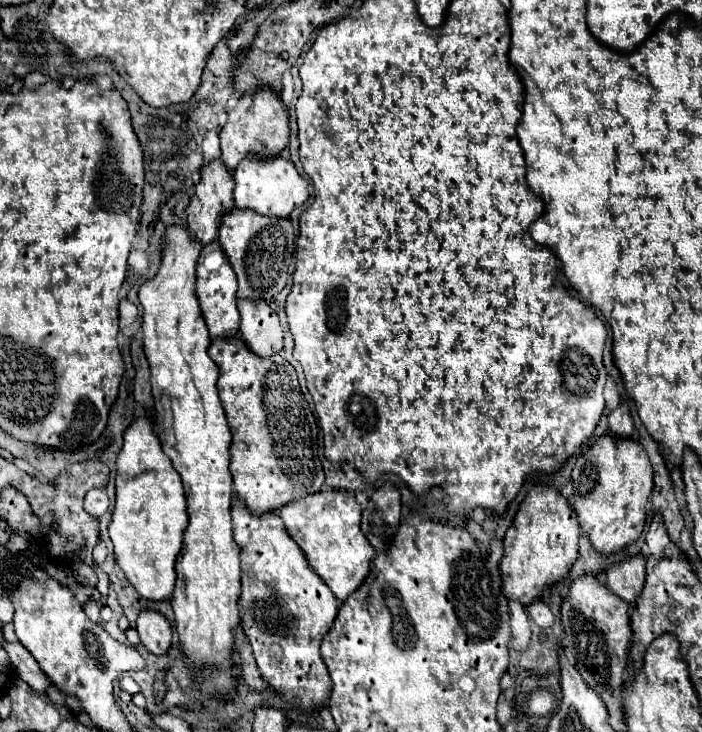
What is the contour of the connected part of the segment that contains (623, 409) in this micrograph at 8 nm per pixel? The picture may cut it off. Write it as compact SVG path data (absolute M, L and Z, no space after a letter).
M621 404L617 410L609 412L609 430L617 438L631 438L633 436L633 420L631 420L627 404Z

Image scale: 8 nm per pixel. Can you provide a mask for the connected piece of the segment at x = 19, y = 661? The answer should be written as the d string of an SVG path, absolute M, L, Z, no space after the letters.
M3 640L3 648L7 650L7 654L11 658L11 666L19 674L19 678L23 678L33 690L47 692L51 682L45 678L45 674L37 666L35 658L31 658L27 648L21 642L7 642L7 640Z

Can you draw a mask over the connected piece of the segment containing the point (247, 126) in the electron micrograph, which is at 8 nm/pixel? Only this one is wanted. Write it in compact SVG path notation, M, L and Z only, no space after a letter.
M261 88L255 94L245 94L237 102L237 106L227 116L227 122L223 124L219 138L223 152L221 160L231 172L247 156L257 156L257 158L281 156L289 144L289 114L271 88Z

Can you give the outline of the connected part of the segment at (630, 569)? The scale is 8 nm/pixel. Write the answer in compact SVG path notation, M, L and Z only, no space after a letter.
M641 556L635 560L633 558L625 560L607 572L609 590L633 606L643 590L643 582L645 582L645 560Z

